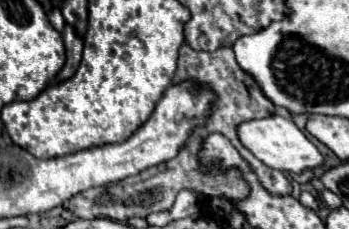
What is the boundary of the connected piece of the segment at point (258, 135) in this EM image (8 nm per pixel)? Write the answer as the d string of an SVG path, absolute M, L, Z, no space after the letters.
M272 115L258 121L246 121L238 125L238 137L246 149L250 149L264 165L284 171L284 173L302 173L306 169L316 169L324 165L322 153L316 149L314 143L286 117Z

